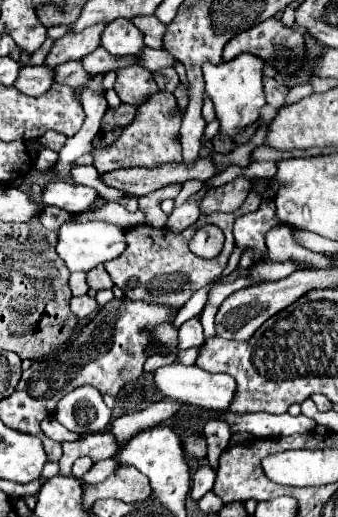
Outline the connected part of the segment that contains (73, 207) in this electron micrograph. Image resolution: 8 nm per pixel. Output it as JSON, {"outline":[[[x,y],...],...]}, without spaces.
{"outline":[[[49,181],[43,187],[41,201],[43,205],[57,205],[69,213],[85,211],[97,199],[97,191],[85,185],[73,185],[69,181]]]}

